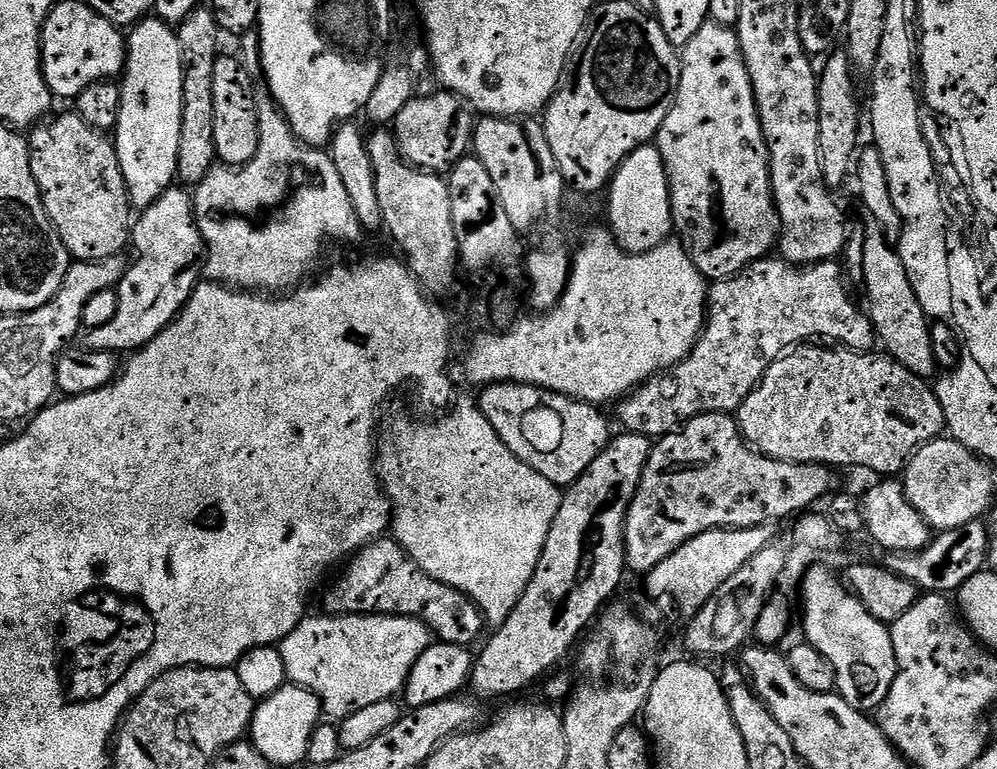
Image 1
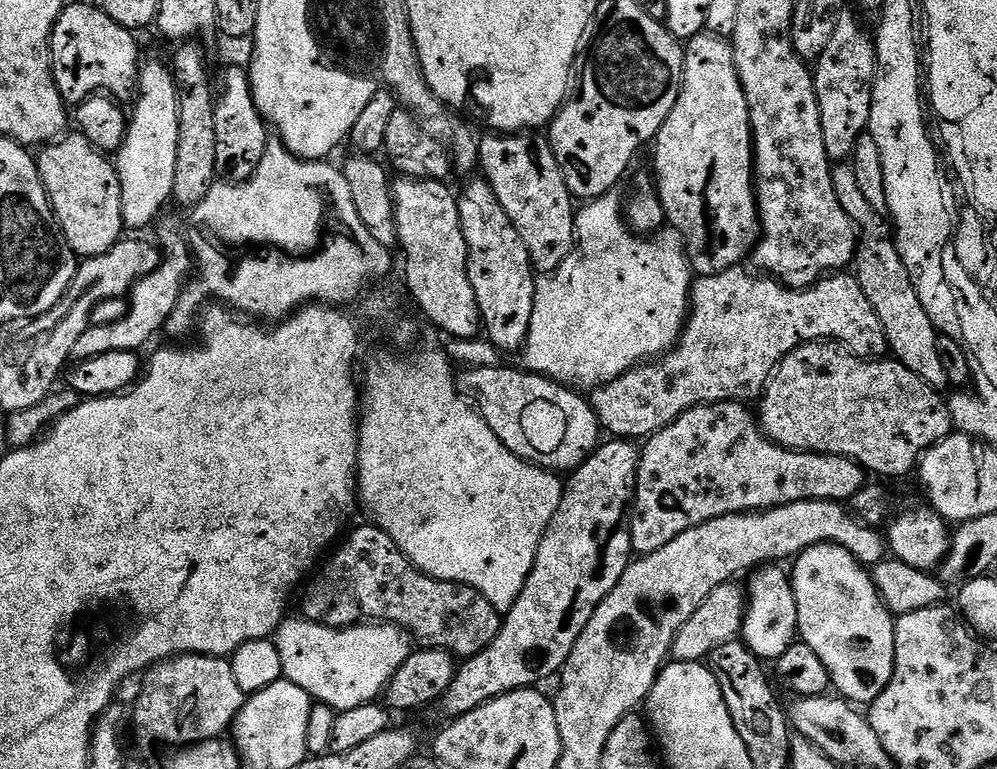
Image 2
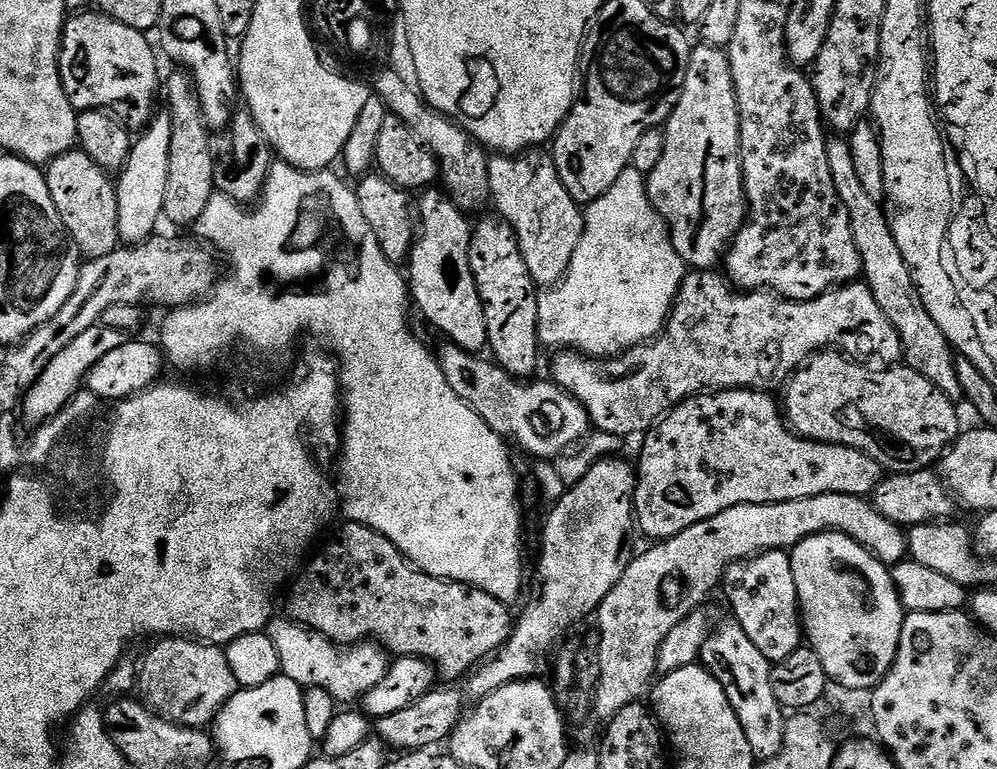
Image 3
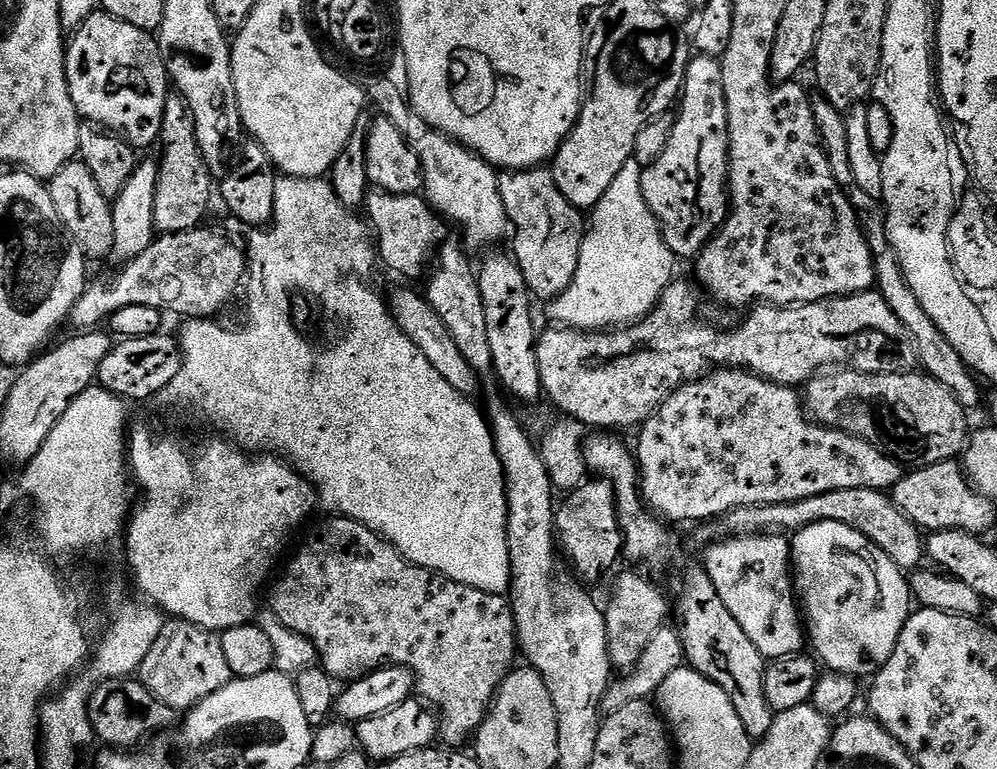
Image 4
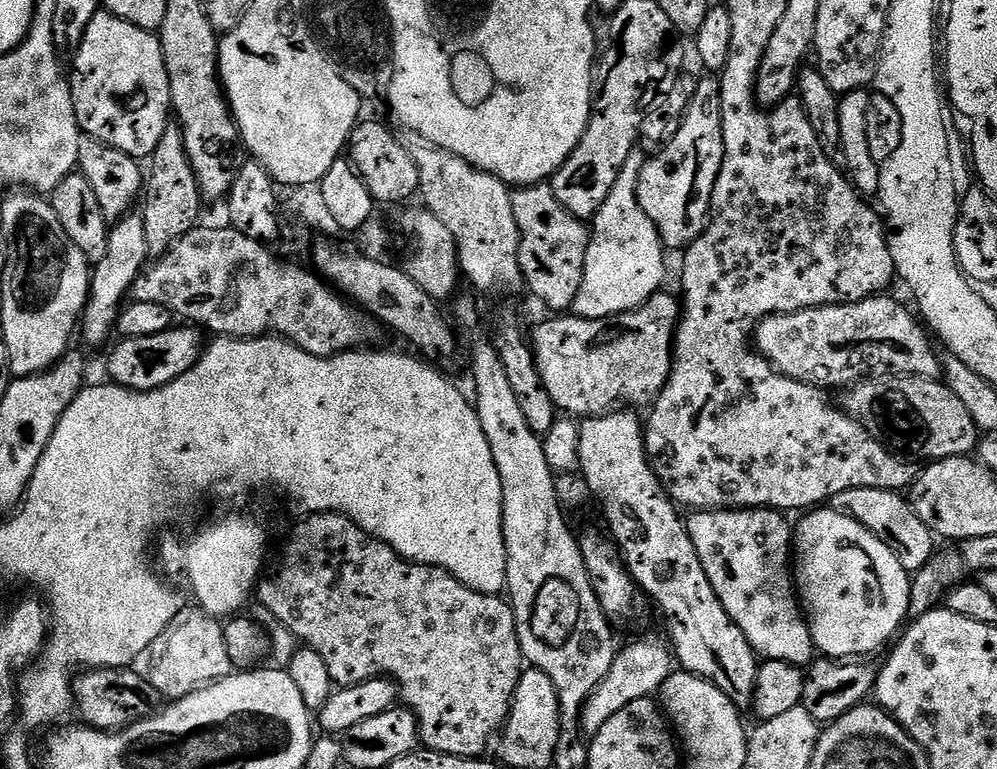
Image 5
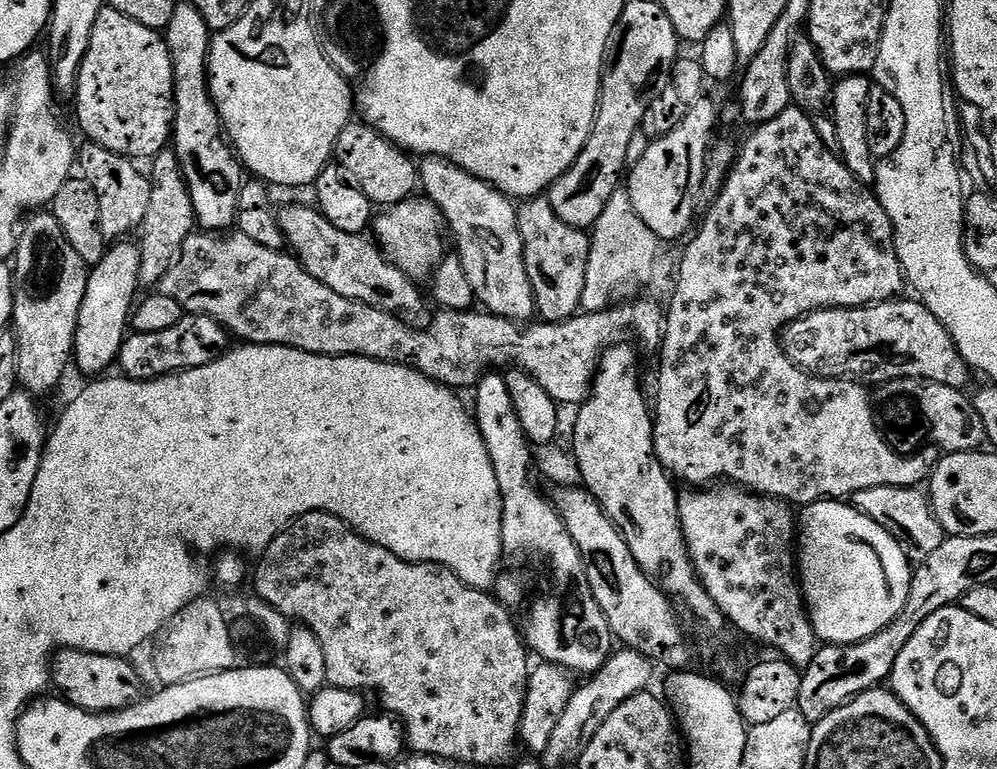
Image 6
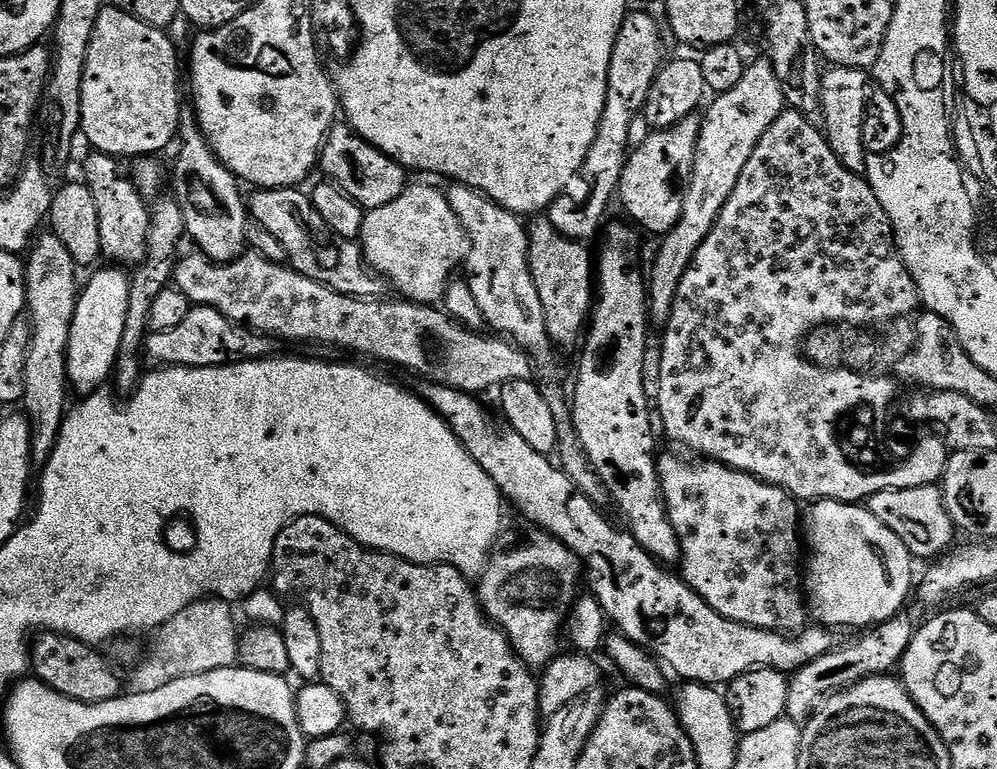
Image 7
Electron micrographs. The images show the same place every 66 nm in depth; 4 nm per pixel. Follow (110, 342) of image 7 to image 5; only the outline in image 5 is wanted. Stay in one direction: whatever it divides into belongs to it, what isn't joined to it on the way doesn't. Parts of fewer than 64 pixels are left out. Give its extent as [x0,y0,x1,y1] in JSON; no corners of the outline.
[82,214,149,344]

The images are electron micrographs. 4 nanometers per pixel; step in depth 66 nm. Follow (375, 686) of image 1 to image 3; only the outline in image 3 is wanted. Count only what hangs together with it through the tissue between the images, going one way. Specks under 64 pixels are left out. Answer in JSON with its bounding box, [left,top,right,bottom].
[266,618,390,706]

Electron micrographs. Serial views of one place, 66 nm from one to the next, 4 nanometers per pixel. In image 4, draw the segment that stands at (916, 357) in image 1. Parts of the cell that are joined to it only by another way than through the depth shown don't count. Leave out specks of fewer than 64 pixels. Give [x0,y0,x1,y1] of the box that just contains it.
[812,98,981,410]

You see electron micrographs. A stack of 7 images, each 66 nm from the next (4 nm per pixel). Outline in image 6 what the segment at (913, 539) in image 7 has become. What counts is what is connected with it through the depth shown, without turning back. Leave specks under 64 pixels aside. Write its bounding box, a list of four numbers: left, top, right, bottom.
[850,486,946,562]

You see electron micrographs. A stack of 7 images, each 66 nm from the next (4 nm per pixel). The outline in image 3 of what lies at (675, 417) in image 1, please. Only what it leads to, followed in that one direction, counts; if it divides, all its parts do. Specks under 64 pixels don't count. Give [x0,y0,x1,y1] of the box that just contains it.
[551,270,904,438]

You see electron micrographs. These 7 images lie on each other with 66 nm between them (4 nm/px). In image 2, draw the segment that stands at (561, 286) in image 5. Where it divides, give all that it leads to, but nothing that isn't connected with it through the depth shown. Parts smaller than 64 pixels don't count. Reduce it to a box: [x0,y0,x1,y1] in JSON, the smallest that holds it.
[479,131,576,274]

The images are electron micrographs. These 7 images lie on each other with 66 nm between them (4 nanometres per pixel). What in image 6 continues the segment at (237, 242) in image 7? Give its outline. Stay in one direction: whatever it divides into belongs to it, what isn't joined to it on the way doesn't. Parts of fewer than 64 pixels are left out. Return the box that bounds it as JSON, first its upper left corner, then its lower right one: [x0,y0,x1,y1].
[166,2,246,234]

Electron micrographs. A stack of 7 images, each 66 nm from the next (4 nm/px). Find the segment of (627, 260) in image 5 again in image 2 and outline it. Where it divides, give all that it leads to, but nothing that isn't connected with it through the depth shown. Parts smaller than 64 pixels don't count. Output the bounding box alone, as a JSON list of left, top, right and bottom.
[522,190,694,389]

